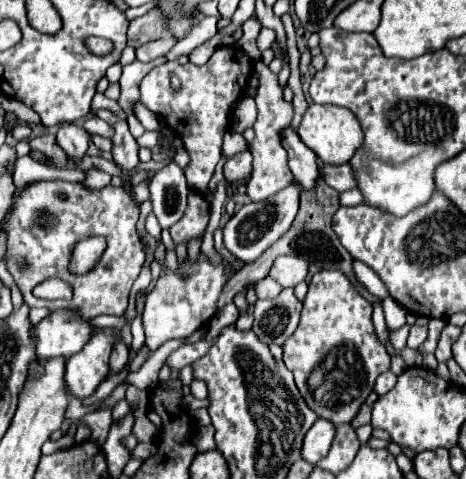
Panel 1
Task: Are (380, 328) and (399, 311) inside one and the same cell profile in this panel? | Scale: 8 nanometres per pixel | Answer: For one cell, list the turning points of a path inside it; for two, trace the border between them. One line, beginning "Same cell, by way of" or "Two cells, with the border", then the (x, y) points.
Two cells, with the border (381, 301), (383, 305), (386, 327), (390, 333)

